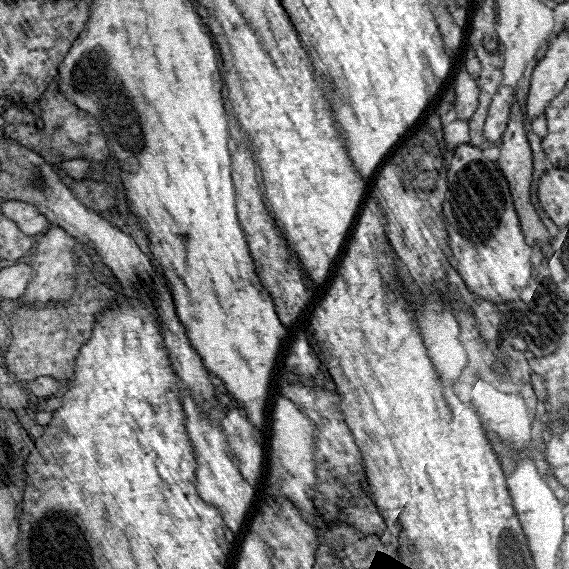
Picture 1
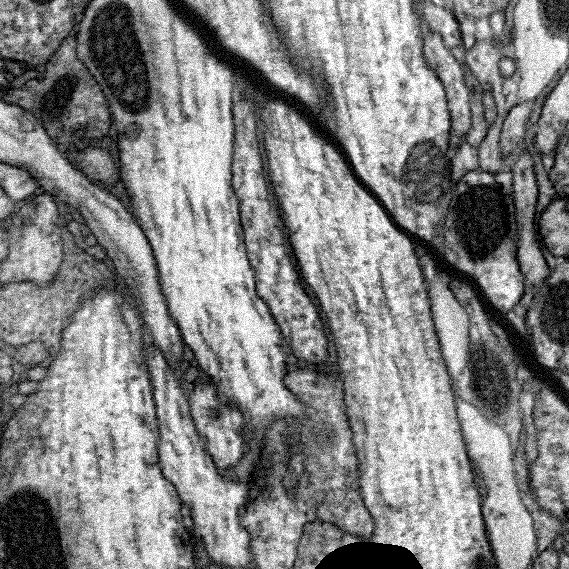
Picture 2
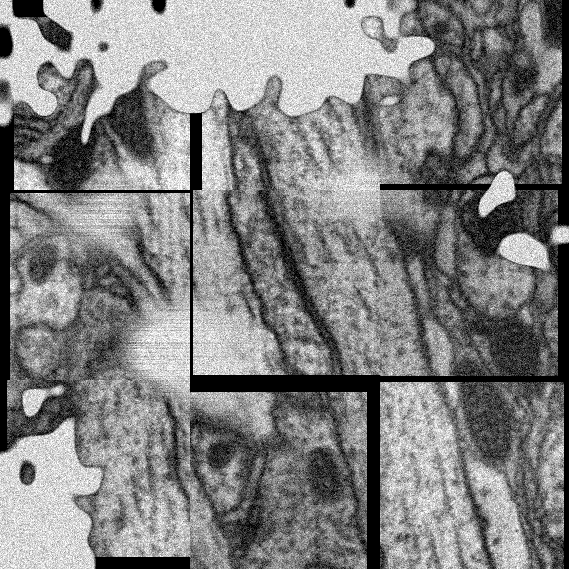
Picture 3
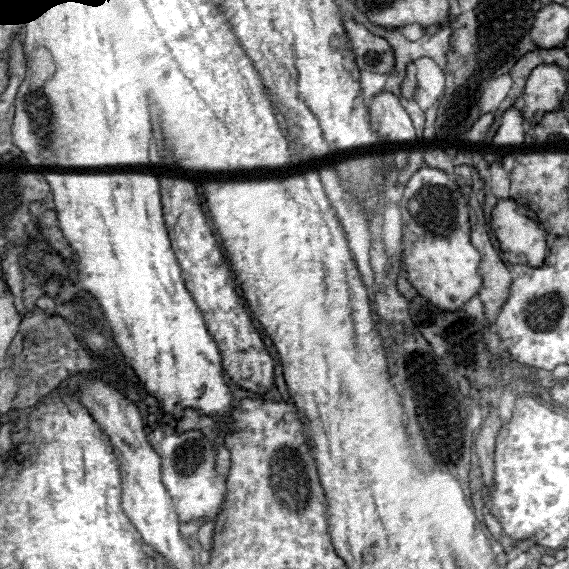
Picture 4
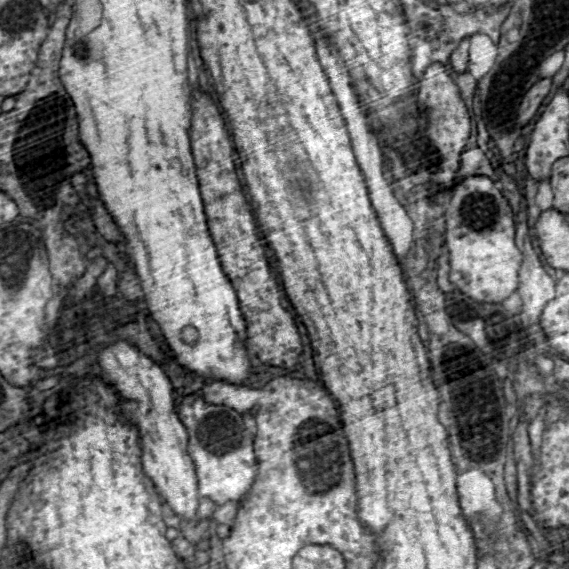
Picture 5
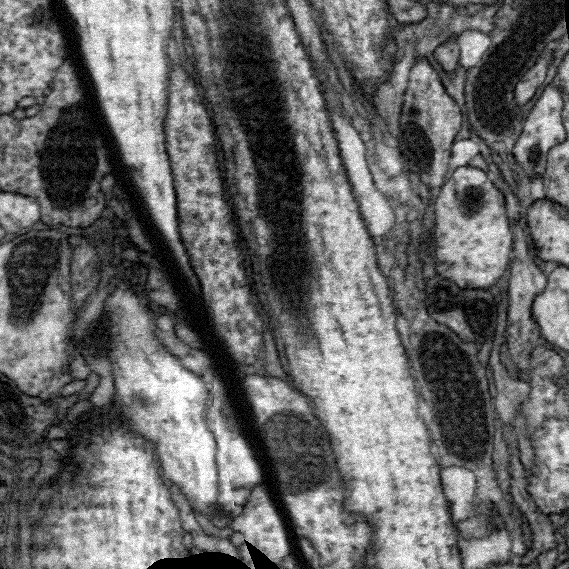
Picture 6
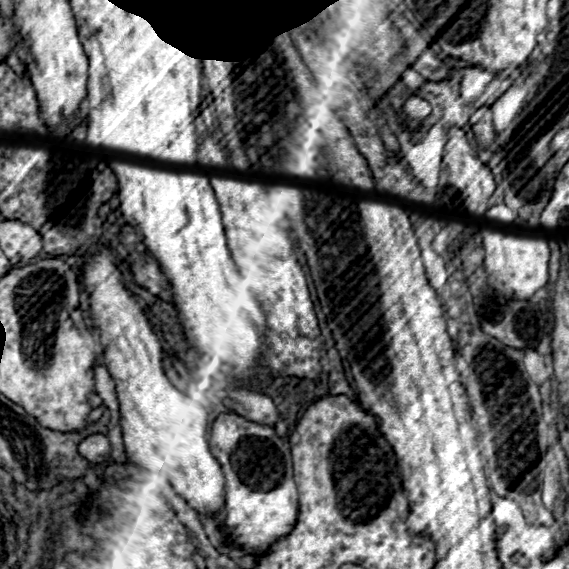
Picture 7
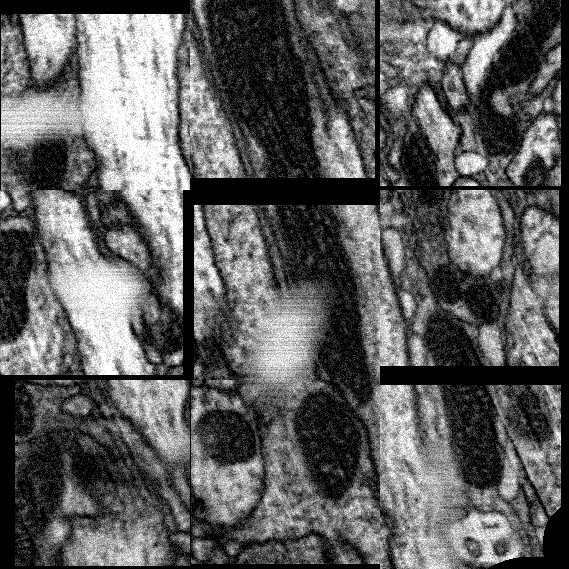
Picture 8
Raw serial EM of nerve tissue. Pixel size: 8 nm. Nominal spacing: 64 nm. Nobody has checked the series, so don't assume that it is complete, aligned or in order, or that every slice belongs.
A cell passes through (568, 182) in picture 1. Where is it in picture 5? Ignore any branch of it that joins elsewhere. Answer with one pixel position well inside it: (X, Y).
(562, 241)

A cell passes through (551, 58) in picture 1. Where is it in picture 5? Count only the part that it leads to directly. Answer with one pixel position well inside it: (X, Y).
(551, 141)

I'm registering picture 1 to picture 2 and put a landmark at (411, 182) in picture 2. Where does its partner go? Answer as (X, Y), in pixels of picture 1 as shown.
(404, 165)

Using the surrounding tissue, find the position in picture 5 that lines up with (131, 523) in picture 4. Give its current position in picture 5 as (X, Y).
(155, 492)

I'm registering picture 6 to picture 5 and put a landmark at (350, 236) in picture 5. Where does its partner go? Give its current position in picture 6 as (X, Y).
(327, 230)

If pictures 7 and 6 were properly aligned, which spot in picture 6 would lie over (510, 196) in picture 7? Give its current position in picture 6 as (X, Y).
(478, 134)

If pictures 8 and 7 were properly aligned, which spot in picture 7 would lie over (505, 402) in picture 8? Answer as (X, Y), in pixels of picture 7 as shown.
(548, 407)

